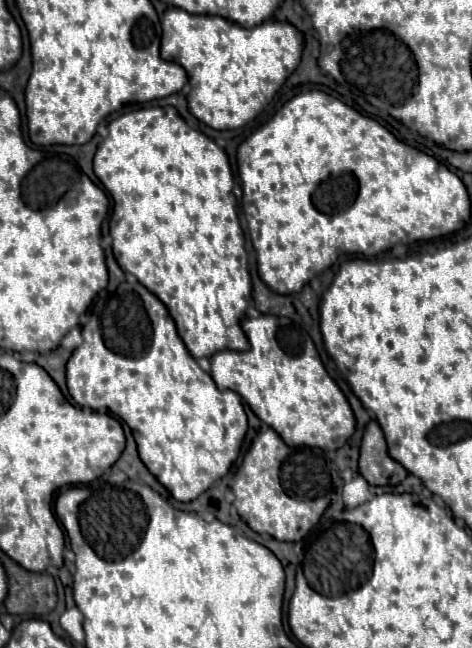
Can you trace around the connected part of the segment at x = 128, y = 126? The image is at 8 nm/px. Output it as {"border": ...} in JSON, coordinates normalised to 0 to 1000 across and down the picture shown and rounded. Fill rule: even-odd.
{"border":[[[367,164],[299,167],[231,191],[231,210],[210,225],[197,259],[239,302],[231,346],[248,404],[358,475],[405,549],[430,552],[464,540],[528,540],[511,494],[532,463],[532,426],[494,302],[494,265],[477,231],[430,204],[400,198]]]}

